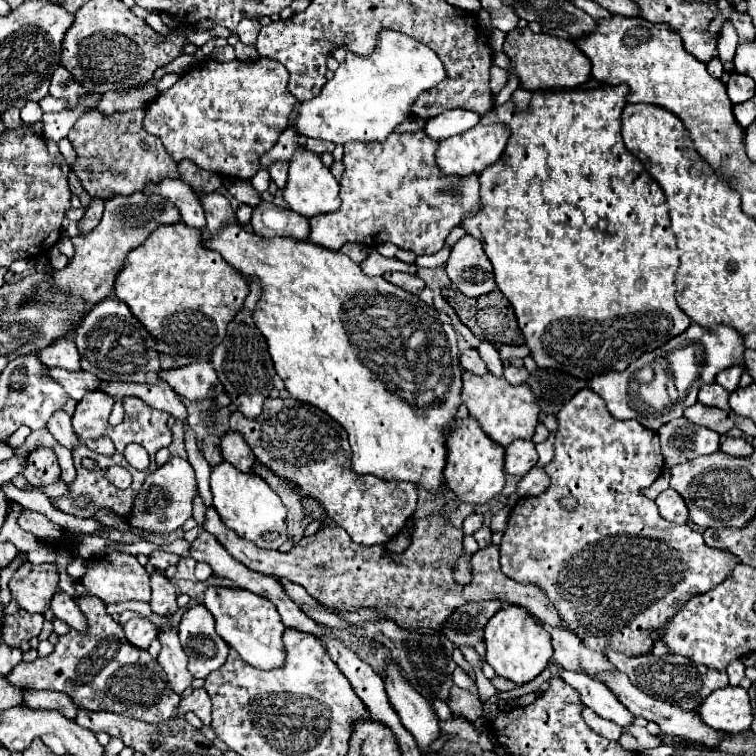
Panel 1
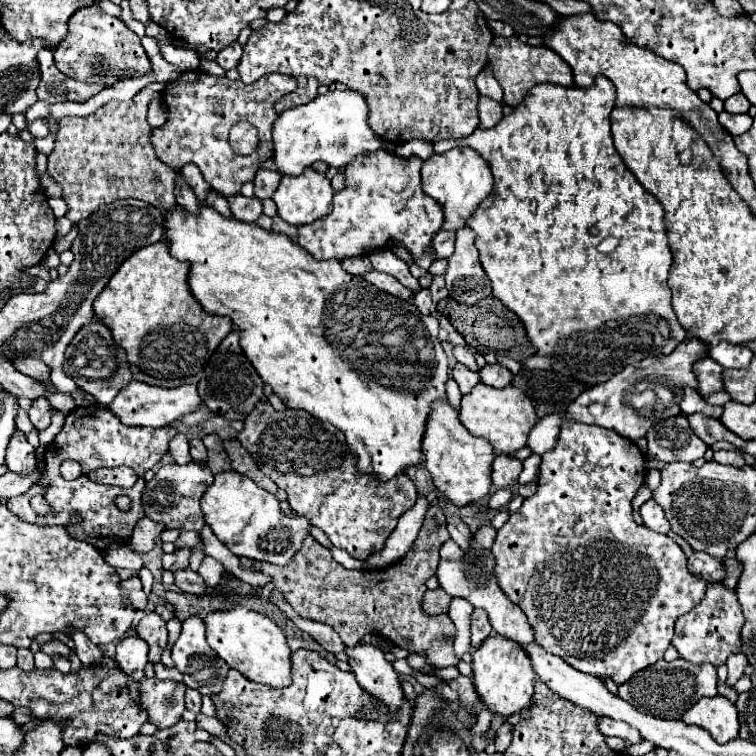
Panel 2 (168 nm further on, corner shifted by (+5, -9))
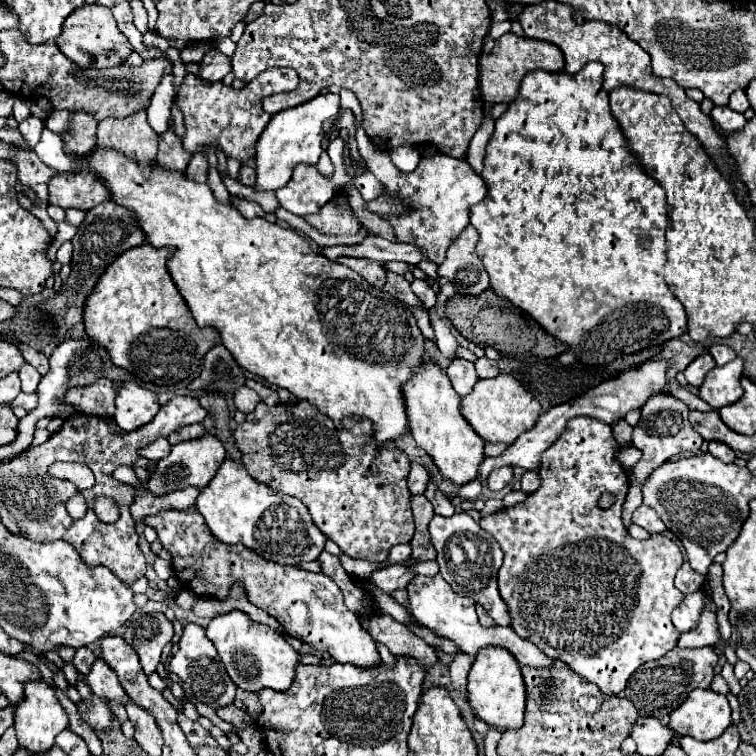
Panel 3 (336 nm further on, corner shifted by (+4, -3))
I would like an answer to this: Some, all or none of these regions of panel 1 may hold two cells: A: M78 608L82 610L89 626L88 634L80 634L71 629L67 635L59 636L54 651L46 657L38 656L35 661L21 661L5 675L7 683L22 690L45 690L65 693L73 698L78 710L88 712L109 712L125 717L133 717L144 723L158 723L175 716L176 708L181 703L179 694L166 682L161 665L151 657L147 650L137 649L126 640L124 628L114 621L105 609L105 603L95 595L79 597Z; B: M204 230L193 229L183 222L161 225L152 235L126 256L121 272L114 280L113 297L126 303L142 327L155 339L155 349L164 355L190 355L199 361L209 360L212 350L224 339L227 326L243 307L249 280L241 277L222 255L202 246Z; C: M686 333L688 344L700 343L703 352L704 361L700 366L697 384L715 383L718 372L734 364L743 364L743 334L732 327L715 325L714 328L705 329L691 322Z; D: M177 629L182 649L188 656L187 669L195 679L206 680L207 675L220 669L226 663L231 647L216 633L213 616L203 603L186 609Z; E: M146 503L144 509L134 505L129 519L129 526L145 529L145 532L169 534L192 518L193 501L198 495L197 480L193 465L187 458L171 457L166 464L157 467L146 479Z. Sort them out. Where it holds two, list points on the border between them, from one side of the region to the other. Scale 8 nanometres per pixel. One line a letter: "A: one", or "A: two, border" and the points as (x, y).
A: one
B: one
C: one
D: one
E: one

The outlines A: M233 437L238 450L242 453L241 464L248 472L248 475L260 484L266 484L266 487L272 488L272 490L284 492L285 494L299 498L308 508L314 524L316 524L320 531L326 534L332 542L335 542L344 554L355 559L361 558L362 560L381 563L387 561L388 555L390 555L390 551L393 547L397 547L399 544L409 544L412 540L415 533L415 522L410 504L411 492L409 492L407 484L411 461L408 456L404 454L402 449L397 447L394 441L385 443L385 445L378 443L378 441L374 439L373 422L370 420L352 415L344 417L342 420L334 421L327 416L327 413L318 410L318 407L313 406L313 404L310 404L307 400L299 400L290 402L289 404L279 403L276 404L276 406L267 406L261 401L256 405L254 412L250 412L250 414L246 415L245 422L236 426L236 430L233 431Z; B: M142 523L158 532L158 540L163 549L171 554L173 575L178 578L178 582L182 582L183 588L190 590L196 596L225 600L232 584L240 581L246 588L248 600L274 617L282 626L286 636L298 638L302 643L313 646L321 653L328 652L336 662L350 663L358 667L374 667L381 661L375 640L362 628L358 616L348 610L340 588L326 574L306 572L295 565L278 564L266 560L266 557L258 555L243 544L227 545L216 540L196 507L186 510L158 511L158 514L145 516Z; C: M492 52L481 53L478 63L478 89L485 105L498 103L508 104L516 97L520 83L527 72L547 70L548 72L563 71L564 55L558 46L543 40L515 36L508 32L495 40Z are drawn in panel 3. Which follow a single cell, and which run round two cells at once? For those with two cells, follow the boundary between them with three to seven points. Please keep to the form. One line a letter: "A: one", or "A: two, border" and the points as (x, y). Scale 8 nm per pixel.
A: one
B: one
C: one

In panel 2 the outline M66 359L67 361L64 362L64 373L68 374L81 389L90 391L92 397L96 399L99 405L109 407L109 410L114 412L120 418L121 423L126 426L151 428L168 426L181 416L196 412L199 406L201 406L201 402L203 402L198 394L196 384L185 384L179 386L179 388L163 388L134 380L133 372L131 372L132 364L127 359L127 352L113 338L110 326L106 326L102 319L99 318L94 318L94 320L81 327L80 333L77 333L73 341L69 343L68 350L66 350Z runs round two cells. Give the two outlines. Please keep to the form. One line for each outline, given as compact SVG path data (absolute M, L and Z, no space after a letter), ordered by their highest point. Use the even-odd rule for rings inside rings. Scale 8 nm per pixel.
M94 318L81 327L80 333L77 333L69 343L66 359L64 373L68 374L81 389L90 391L96 402L105 407L108 407L117 394L134 380L127 352L113 338L110 326L106 326L99 318Z
M133 380L109 404L109 410L114 412L126 426L159 428L168 426L181 416L196 412L203 402L198 394L196 384L185 384L179 388L163 388L152 386L139 380Z

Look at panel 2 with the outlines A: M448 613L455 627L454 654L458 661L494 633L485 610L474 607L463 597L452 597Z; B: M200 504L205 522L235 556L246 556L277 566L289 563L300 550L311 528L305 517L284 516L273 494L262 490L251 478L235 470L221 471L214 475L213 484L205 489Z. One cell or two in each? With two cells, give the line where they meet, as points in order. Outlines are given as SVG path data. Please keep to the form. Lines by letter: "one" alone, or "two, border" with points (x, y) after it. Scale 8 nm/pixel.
A: two, border (474, 607), (469, 616), (469, 642), (472, 649)
B: one

